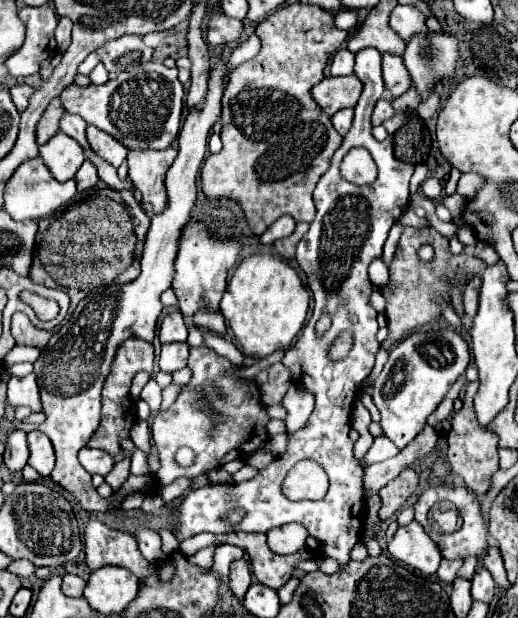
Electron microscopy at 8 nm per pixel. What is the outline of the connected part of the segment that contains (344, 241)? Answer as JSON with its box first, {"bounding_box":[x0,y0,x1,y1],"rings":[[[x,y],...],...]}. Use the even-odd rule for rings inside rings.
{"bounding_box":[177,47,413,571],"rings":[[[371,47],[361,49],[355,55],[355,75],[363,81],[363,93],[355,105],[353,125],[343,137],[343,145],[335,151],[327,173],[319,179],[313,191],[317,215],[309,231],[297,245],[297,263],[305,271],[307,285],[315,299],[313,317],[303,327],[295,345],[285,351],[285,357],[281,361],[291,373],[291,381],[315,395],[315,409],[307,425],[301,431],[289,435],[287,451],[281,457],[275,457],[265,469],[261,469],[255,479],[235,485],[209,483],[191,491],[183,499],[177,517],[179,541],[199,533],[217,533],[217,515],[223,515],[231,507],[243,507],[247,511],[245,519],[239,525],[223,527],[223,533],[229,533],[231,529],[235,533],[267,533],[271,527],[297,521],[309,533],[307,549],[319,557],[335,559],[339,563],[339,571],[343,571],[351,561],[351,549],[363,535],[363,469],[353,455],[349,423],[355,397],[361,389],[361,383],[371,373],[375,365],[375,353],[379,349],[379,343],[375,339],[377,313],[367,301],[369,293],[373,291],[373,285],[367,277],[367,267],[375,257],[381,257],[381,249],[391,225],[405,213],[405,207],[409,205],[409,179],[413,175],[413,165],[395,157],[393,141],[375,141],[371,135],[369,119],[377,99],[385,89],[381,79],[381,53]],[[351,147],[365,147],[377,161],[379,179],[373,185],[357,187],[339,177],[339,163]],[[341,299],[347,299],[347,303],[343,303]],[[321,313],[333,313],[333,325],[327,333],[317,335],[315,319],[319,319]],[[343,329],[353,331],[353,349],[343,361],[331,363],[327,359],[327,349]],[[301,459],[313,459],[321,463],[329,475],[329,491],[321,501],[295,503],[289,501],[277,487],[277,479],[285,477],[285,467],[293,467],[295,461]]]}

